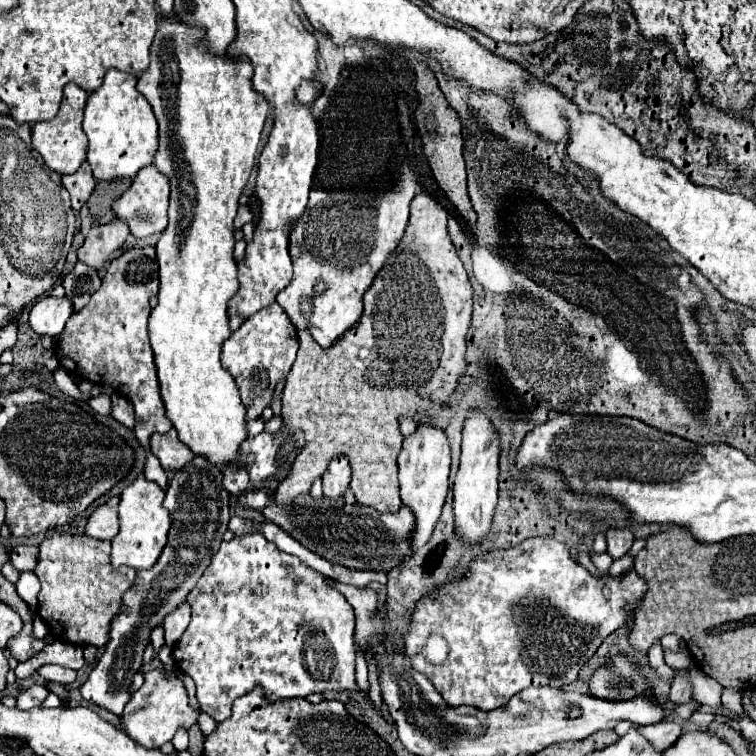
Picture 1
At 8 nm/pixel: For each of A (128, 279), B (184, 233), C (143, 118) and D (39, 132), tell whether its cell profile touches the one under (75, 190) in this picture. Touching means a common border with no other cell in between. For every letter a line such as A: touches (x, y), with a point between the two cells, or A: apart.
A: apart
B: apart
C: touches (91, 169)
D: touches (75, 171)

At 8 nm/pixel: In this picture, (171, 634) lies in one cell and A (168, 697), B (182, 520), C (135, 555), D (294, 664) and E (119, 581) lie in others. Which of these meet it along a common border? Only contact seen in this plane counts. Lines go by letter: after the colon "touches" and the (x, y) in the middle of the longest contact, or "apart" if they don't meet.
A: apart
B: touches (173, 610)
C: apart
D: touches (188, 624)
E: apart

